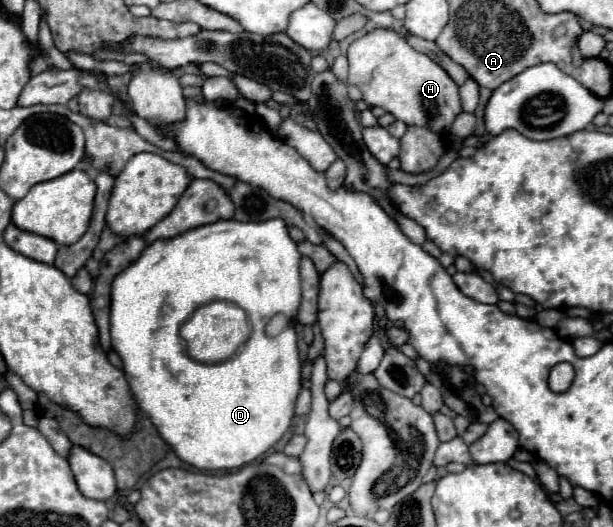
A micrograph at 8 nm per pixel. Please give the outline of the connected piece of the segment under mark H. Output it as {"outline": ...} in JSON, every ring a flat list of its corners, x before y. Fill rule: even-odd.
{"outline":[[377,28,361,38,357,38,349,48,347,48,347,58,349,58,349,84,355,84,363,92,363,100,373,108,383,108,385,112,393,114,397,120,405,124,415,124,415,126,429,126,435,132,447,132,455,120,457,114,461,114,461,102,459,102,459,88,457,84,447,76,447,72,433,62,429,56,417,52,411,48,405,40,403,34,399,34,393,28]]}

